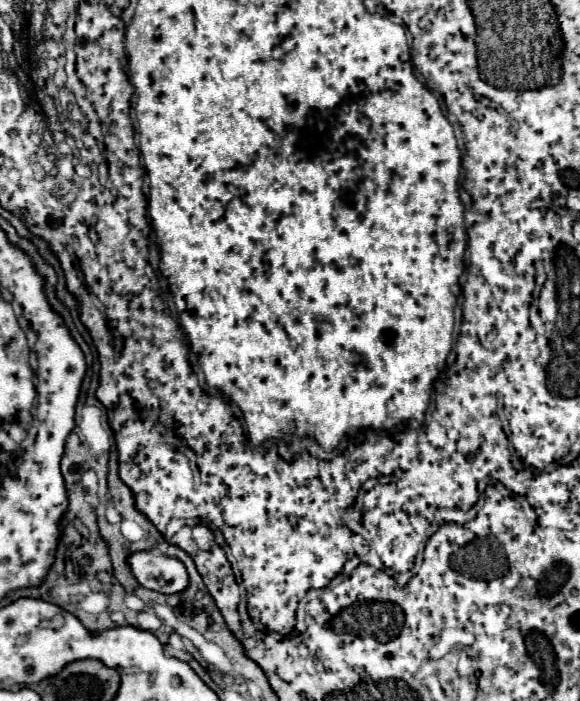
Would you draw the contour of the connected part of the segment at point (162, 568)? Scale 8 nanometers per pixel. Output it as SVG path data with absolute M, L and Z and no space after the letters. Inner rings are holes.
M134 551L126 559L132 575L138 579L138 583L146 589L154 589L158 593L178 593L184 587L188 587L188 575L182 561L168 557L168 555L154 555L152 551Z

